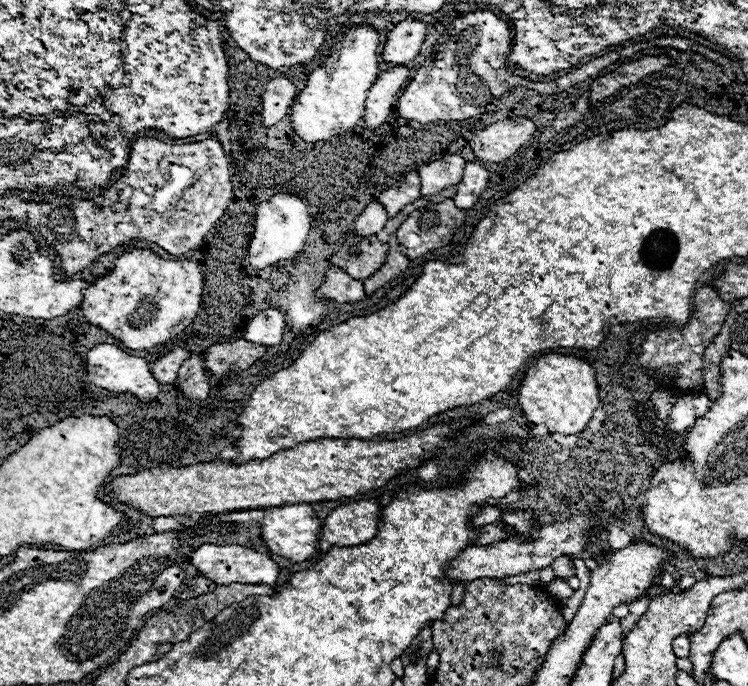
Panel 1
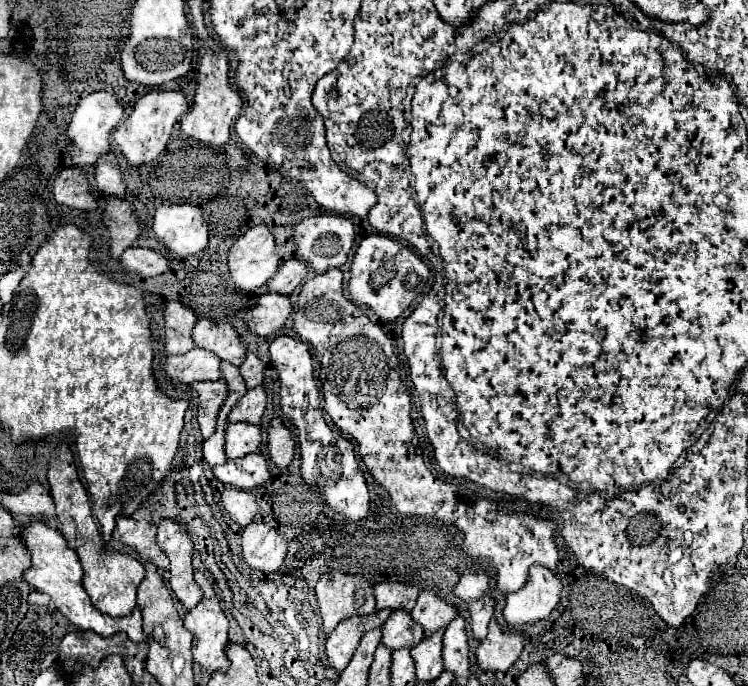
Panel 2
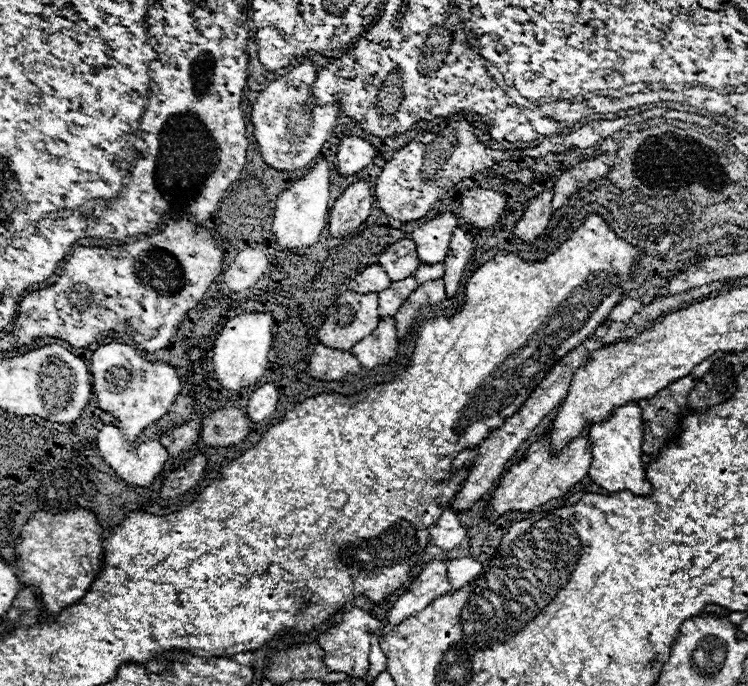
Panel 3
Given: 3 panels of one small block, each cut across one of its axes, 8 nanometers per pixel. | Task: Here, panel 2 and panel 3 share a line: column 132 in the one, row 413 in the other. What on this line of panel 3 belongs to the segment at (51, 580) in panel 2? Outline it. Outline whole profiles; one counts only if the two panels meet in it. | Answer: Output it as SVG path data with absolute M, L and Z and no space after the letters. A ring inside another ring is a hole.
M638 404L618 406L612 416L600 424L590 426L590 442L592 442L592 464L588 476L608 492L630 490L636 496L648 496L652 492L652 484L646 480L646 468L642 464L642 410Z

